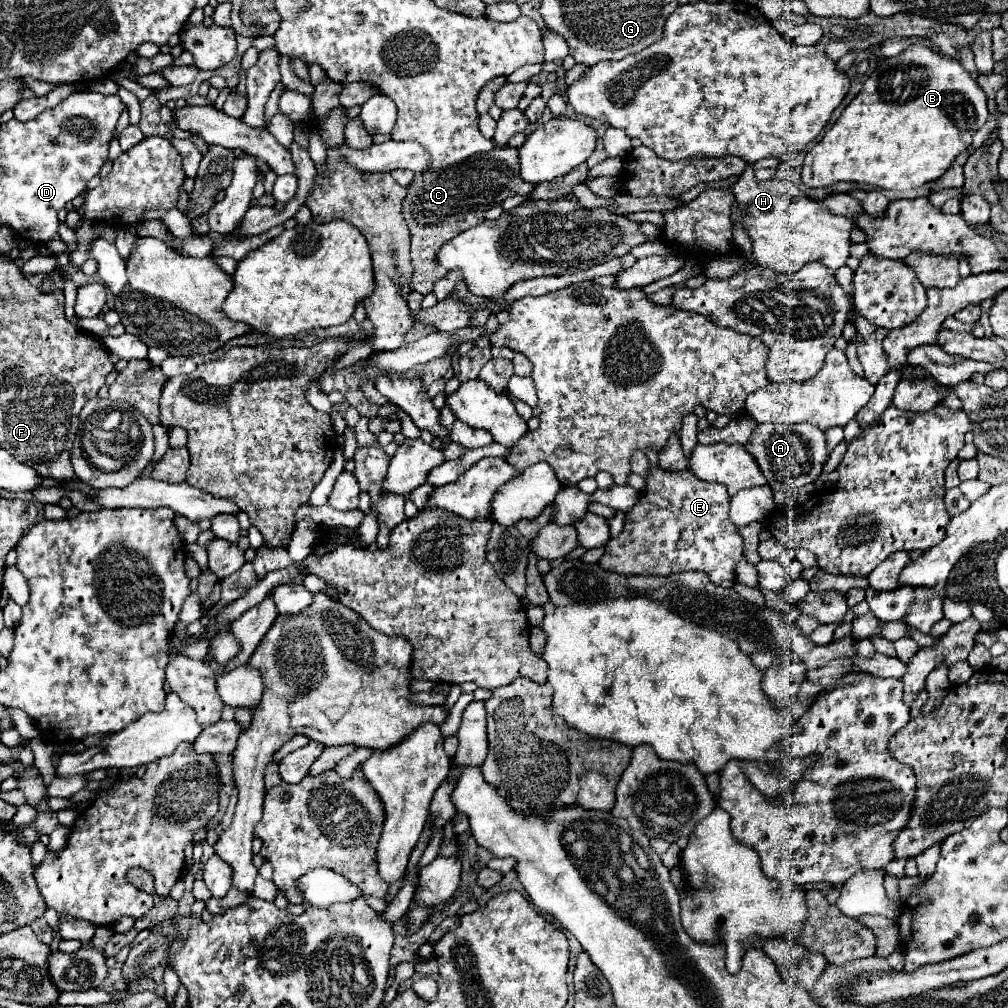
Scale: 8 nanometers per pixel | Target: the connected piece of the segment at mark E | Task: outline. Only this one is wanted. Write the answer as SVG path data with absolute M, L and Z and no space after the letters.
M650 465L646 479L646 489L640 491L638 501L630 511L626 511L626 525L618 537L612 537L604 545L604 555L598 565L620 575L674 575L682 571L704 571L720 587L734 587L736 565L742 559L744 545L738 527L728 519L730 495L720 483L700 481L690 471L664 471Z

